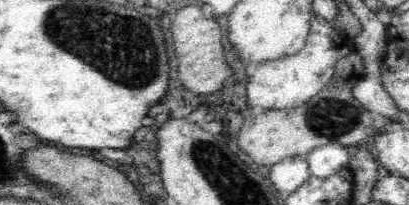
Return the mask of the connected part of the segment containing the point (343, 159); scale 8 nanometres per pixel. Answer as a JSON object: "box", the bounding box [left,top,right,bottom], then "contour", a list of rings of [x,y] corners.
{"box":[308,142,354,178],"contour":[[[331,142],[315,147],[308,153],[311,174],[326,178],[337,174],[341,167],[347,167],[354,148],[347,144]]]}

